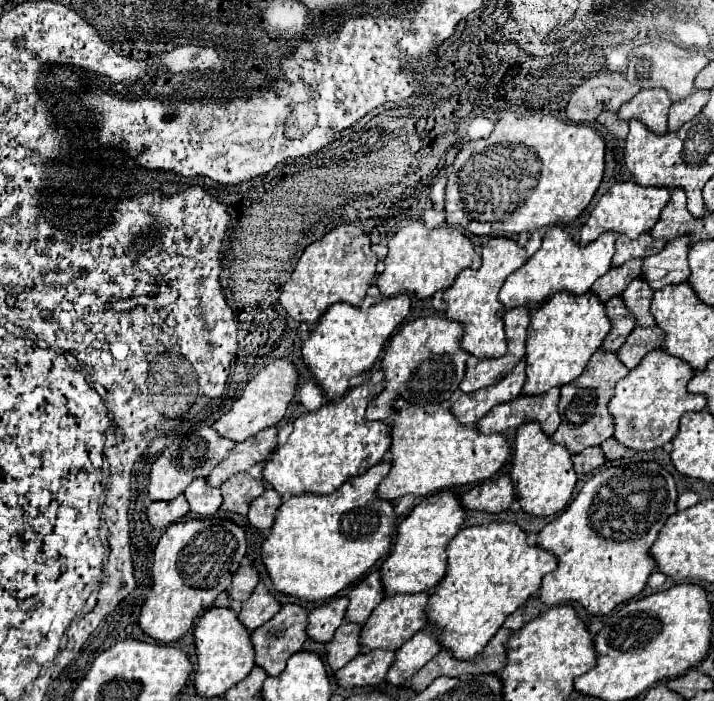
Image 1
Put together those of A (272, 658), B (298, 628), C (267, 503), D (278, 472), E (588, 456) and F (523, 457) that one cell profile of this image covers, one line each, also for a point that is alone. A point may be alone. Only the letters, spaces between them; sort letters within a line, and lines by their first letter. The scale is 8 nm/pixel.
A B
C
D
E
F

